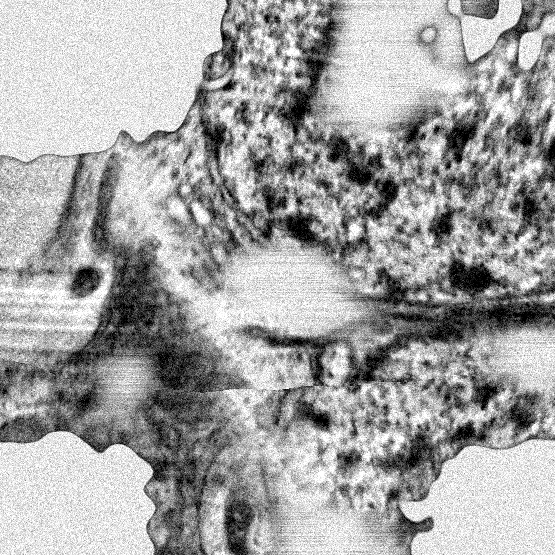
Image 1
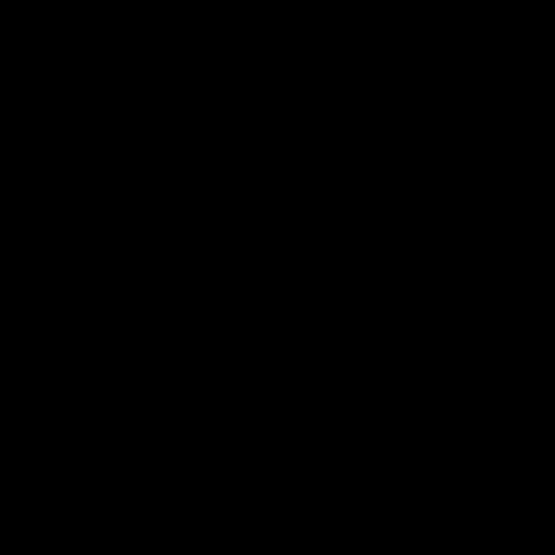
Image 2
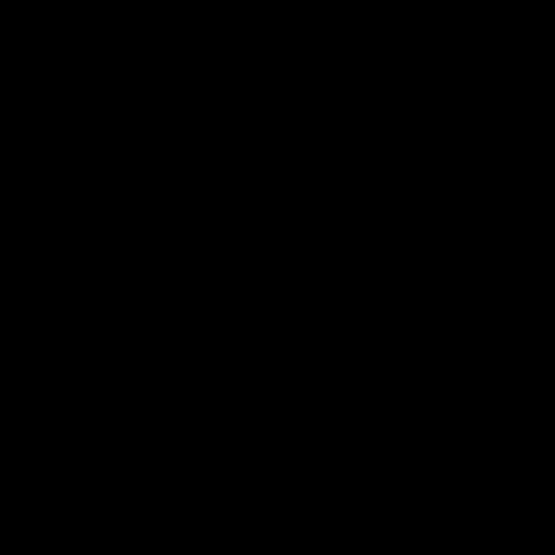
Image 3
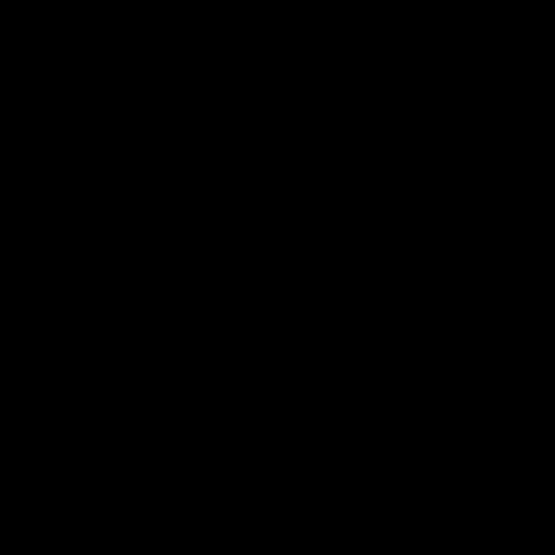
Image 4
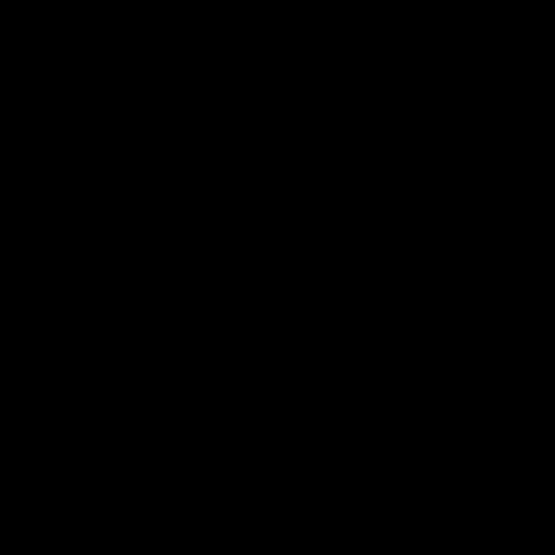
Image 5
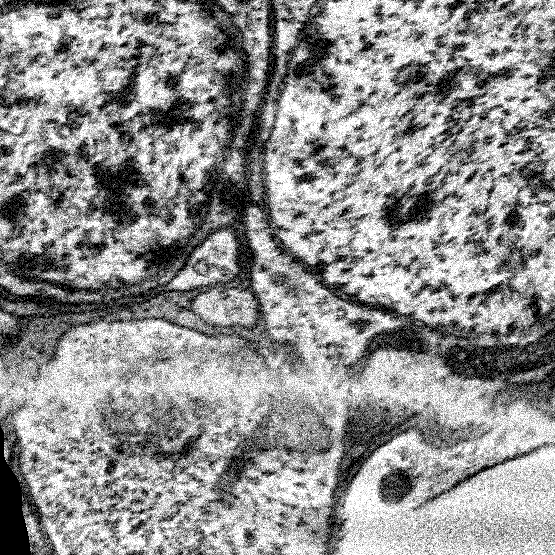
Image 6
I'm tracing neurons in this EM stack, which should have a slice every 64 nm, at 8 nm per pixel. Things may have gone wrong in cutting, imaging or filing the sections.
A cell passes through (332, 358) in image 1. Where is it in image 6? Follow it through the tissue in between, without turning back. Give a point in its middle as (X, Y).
(216, 262)

